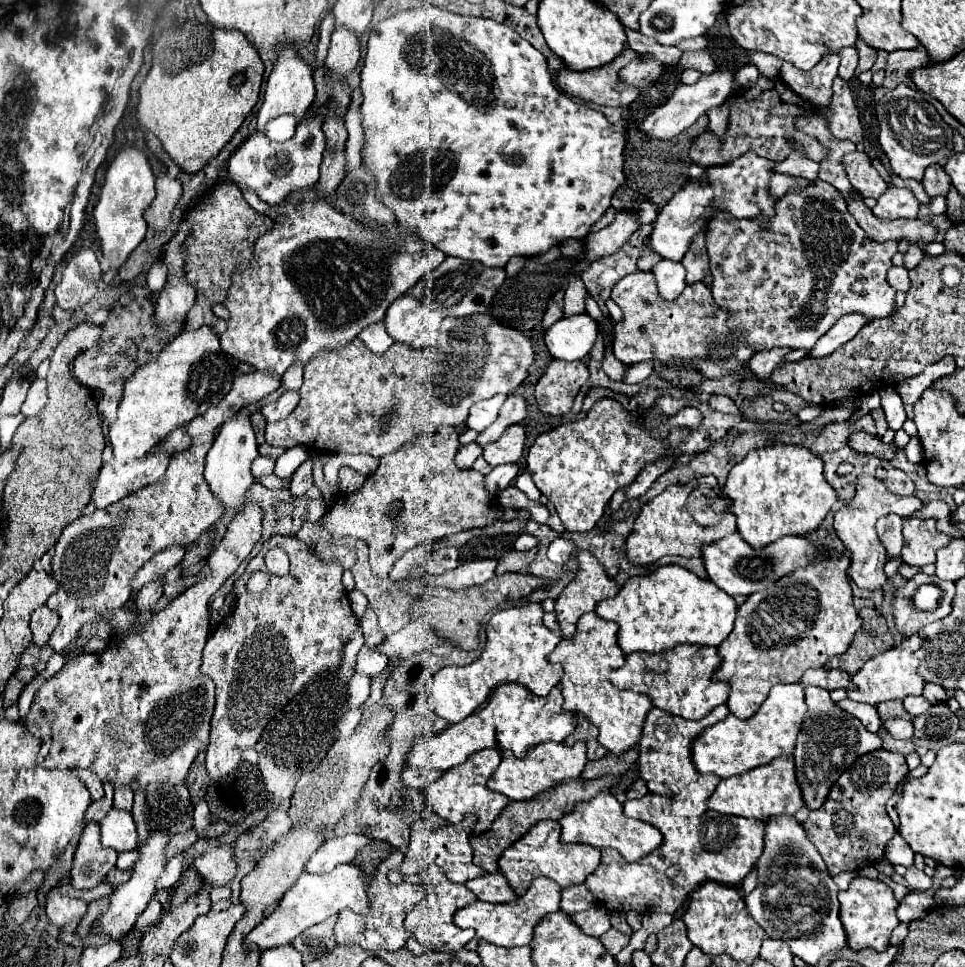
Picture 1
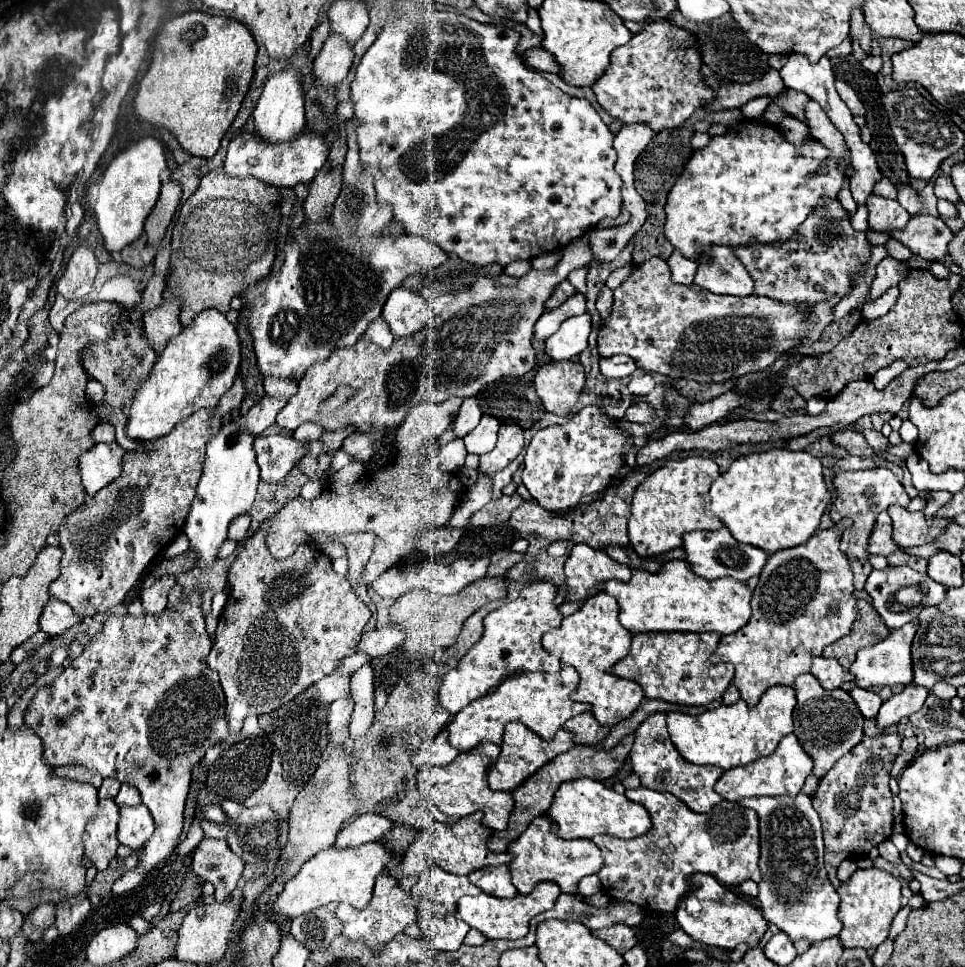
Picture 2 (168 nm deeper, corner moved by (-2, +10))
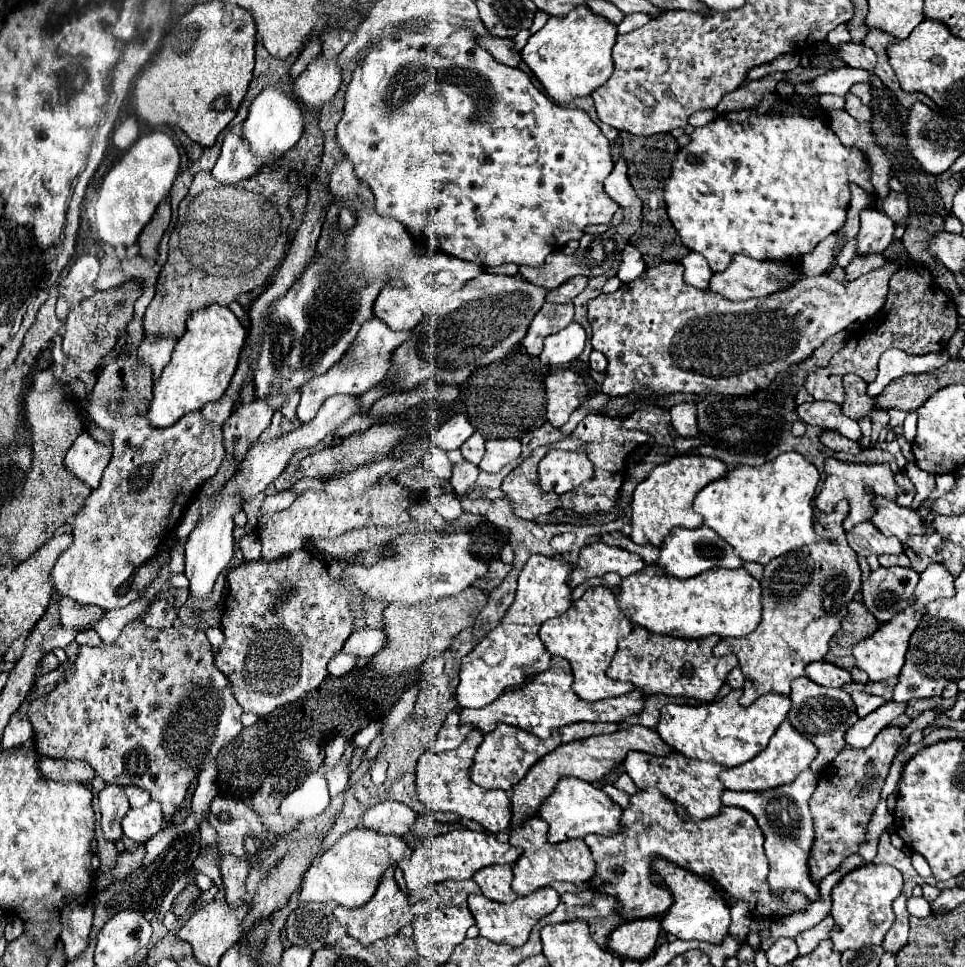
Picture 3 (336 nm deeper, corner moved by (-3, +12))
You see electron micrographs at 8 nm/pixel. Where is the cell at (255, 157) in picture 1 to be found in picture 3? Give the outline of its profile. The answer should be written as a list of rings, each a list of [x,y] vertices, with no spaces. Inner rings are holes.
[[[229,131],[223,139],[221,155],[211,173],[217,181],[231,185],[241,179],[249,179],[251,175],[261,171],[265,165],[267,165],[267,161],[253,155],[247,141],[241,139],[241,135]]]

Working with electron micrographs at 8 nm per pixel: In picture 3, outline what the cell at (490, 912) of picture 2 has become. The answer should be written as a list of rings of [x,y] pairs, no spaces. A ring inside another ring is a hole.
[[[541,887],[527,897],[517,897],[513,903],[499,903],[491,901],[485,895],[469,895],[469,909],[475,917],[475,925],[479,927],[481,935],[493,943],[507,943],[507,945],[523,945],[529,939],[533,925],[549,915],[561,901],[561,895],[553,887]]]

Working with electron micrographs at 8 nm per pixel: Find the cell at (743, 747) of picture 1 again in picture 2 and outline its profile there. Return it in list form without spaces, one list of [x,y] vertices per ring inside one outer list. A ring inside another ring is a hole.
[[[770,687],[756,707],[748,707],[742,699],[734,705],[720,705],[700,715],[686,715],[678,711],[666,713],[668,733],[678,753],[696,765],[714,765],[732,769],[756,761],[760,755],[772,755],[782,737],[794,731],[792,711],[796,705],[796,693],[792,687]]]

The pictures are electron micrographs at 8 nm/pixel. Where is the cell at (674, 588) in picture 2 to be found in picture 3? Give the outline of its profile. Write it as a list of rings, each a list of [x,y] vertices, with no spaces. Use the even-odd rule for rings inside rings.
[[[655,565],[641,573],[625,577],[619,585],[617,605],[633,625],[641,625],[647,631],[701,639],[707,635],[719,637],[743,637],[761,621],[761,587],[759,581],[741,569],[711,569],[697,577],[675,579]],[[651,571],[651,573],[647,573]]]

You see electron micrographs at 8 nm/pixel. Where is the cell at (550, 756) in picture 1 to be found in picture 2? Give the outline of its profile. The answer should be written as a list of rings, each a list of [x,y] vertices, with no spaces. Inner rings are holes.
[[[508,723],[504,727],[504,735],[502,735],[500,757],[496,759],[496,763],[492,765],[492,769],[488,773],[488,785],[490,785],[490,789],[494,789],[494,791],[506,791],[506,793],[514,791],[530,775],[534,775],[542,765],[546,765],[556,755],[568,751],[572,745],[574,745],[572,733],[568,733],[564,729],[556,731],[556,737],[552,741],[544,741],[544,739],[536,737],[536,733],[532,733],[528,727],[524,727],[520,723]]]

